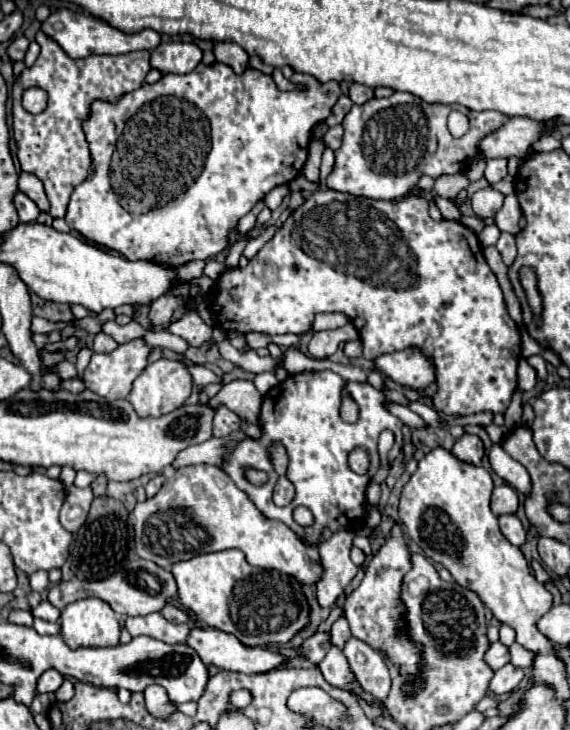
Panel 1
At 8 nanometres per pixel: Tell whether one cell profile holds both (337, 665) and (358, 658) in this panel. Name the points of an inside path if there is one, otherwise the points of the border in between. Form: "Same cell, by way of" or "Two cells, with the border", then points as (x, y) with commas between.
Two cells, with the border (343, 649), (344, 655), (347, 657), (352, 671), (355, 673), (356, 679), (363, 687), (363, 690), (375, 696), (377, 700), (384, 702)

